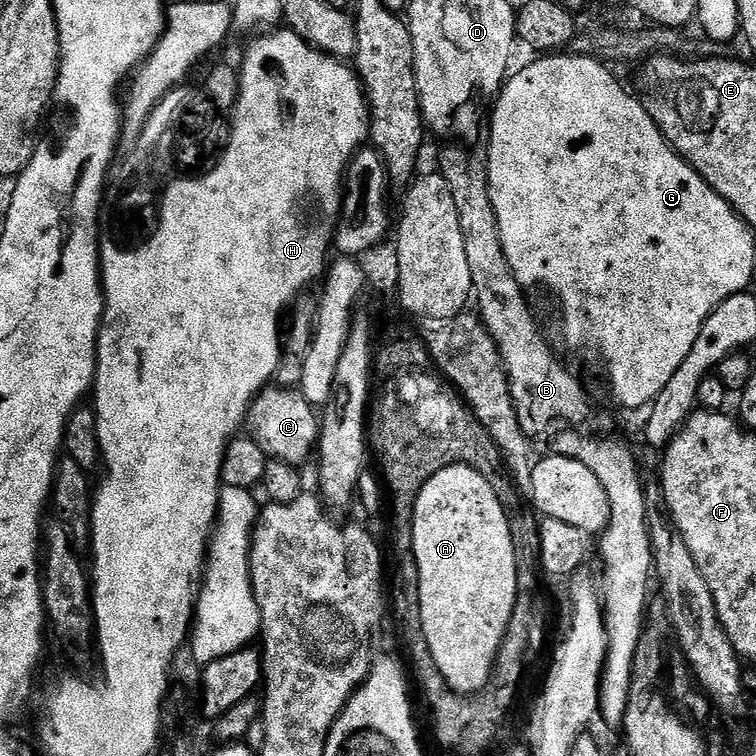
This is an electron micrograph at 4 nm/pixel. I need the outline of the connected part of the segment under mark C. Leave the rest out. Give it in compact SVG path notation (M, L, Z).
M269 386L263 388L252 400L252 404L248 408L246 436L252 439L268 458L281 460L293 466L303 465L303 460L311 452L313 455L314 449L318 444L319 435L320 420L318 419L317 409L304 397L303 392L297 390L295 387Z

